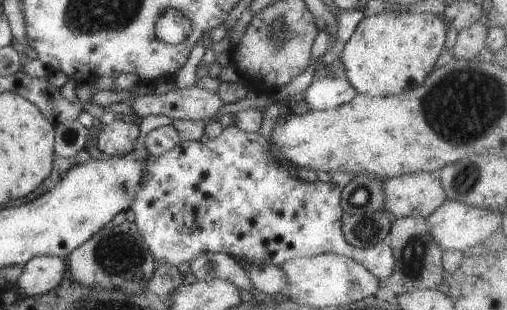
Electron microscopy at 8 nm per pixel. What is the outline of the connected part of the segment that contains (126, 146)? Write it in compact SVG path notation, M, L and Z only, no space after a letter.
M113 119L109 124L101 127L95 137L95 145L104 157L114 157L132 152L138 135L140 135L139 125L136 123Z

